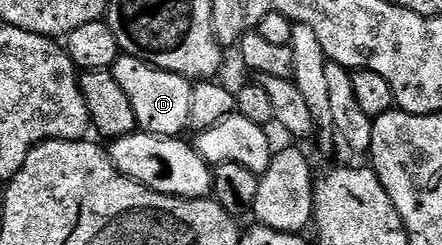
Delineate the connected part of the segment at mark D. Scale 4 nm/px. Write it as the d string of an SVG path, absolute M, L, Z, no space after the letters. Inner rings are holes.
M123 53L111 66L110 73L117 77L117 85L129 96L133 113L137 113L138 130L148 131L161 137L179 137L189 128L189 97L192 80L177 73L169 73Z

